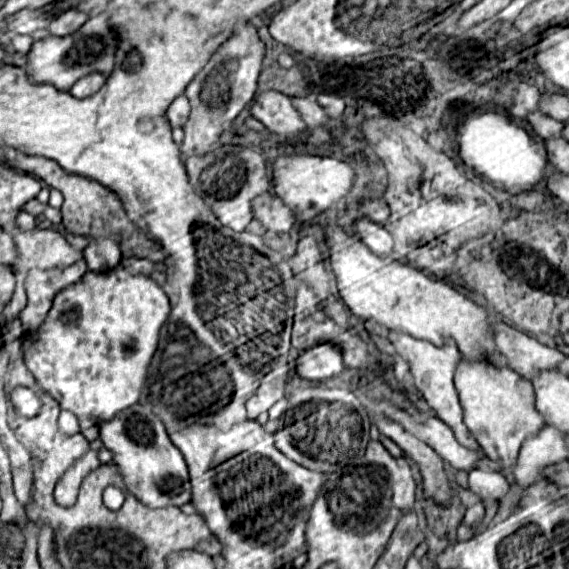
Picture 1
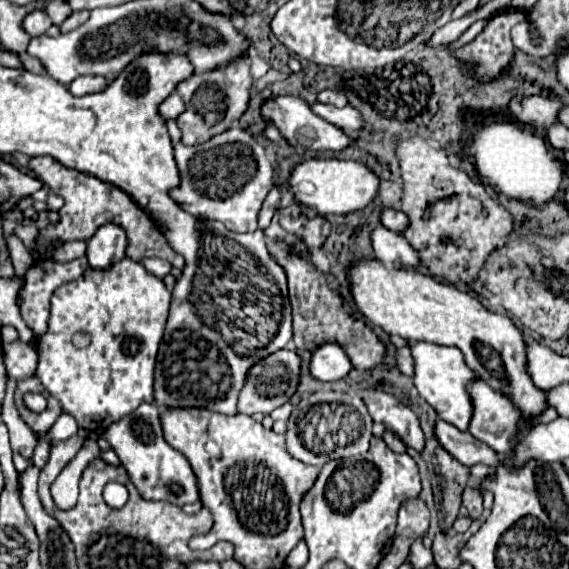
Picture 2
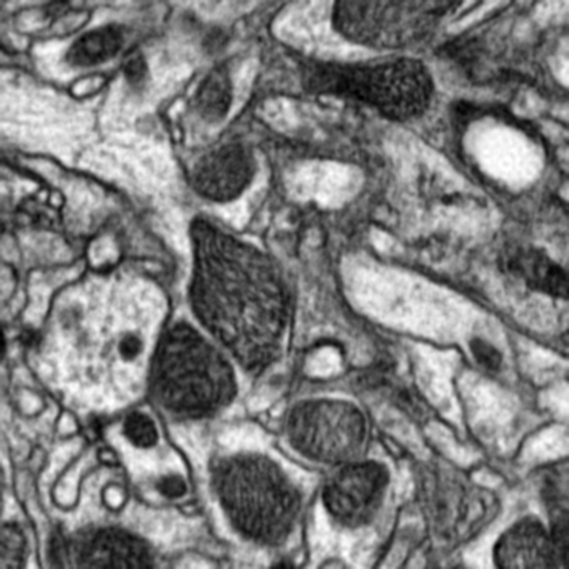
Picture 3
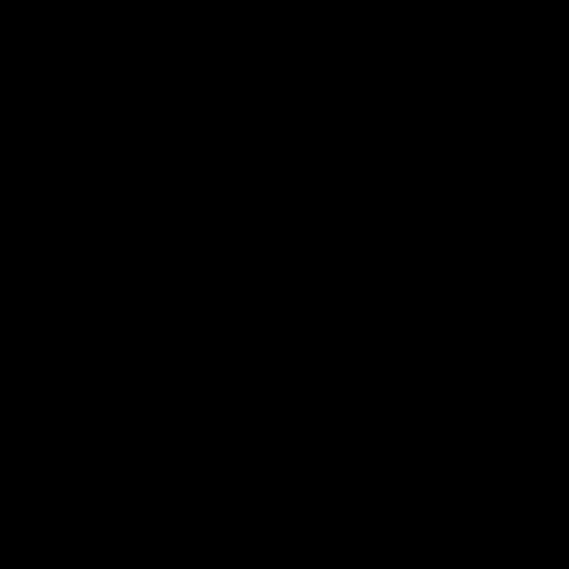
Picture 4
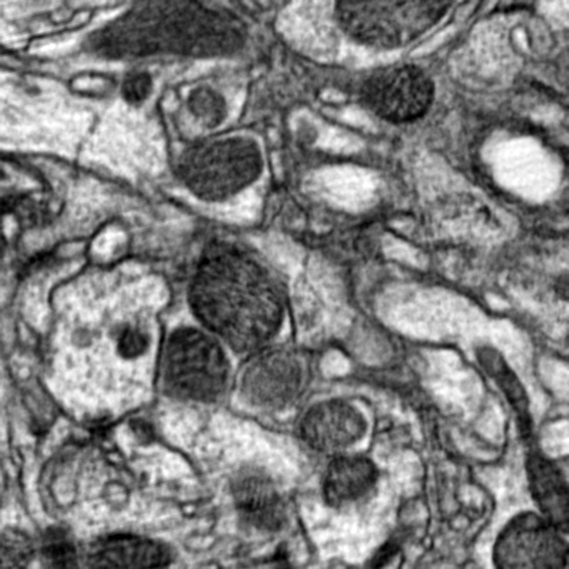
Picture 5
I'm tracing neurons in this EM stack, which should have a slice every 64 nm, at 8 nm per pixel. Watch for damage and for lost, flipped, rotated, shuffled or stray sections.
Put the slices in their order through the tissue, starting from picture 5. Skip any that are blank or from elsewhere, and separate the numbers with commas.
5, 2, 3, 1

